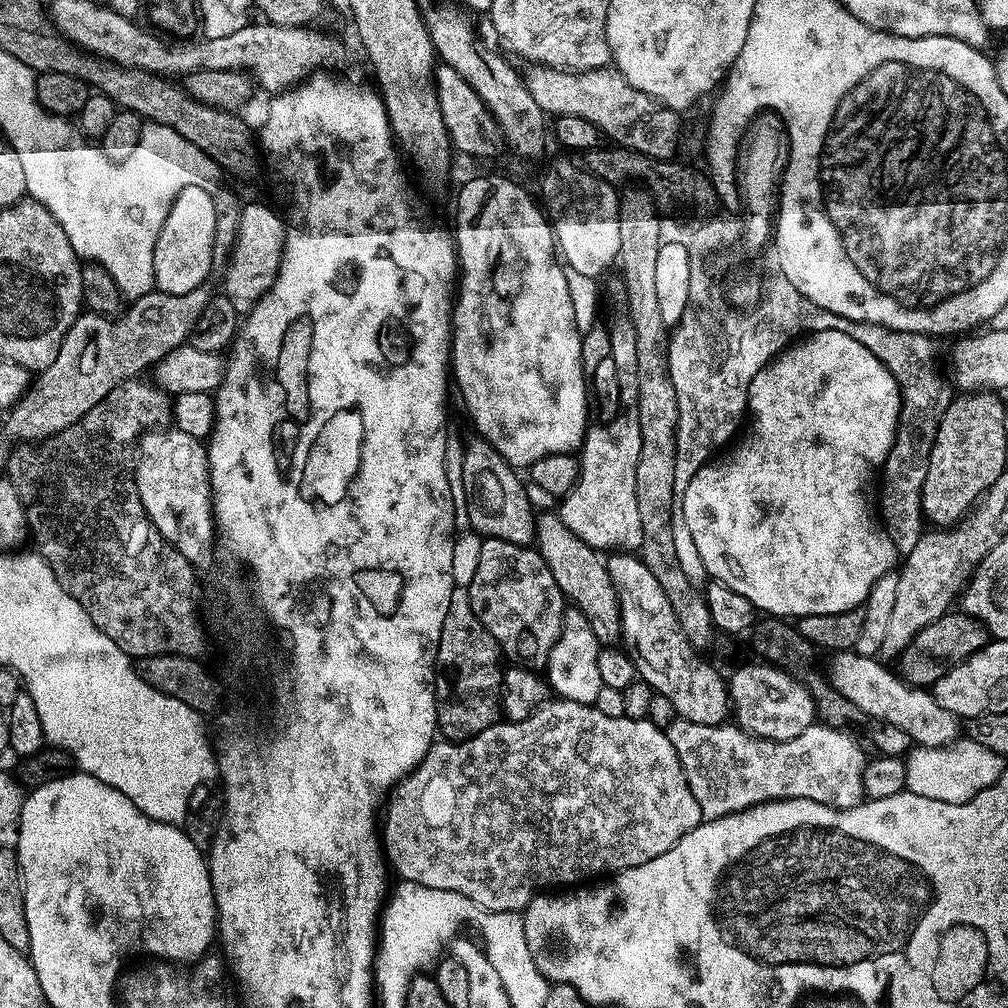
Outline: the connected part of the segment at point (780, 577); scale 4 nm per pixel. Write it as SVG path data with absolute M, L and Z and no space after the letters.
M822 330L814 332L812 335L805 335L803 338L796 340L788 345L778 356L776 356L776 368L772 368L772 376L764 376L764 412L760 412L760 419L751 417L750 424L756 428L756 436L752 436L752 440L748 440L748 444L744 444L744 460L728 460L728 464L724 464L724 468L728 468L728 472L720 472L720 480L724 480L724 488L686 488L681 495L683 502L683 514L685 516L686 525L690 529L694 545L698 550L698 558L702 558L705 573L713 581L730 586L730 590L738 590L738 594L742 594L742 598L750 598L750 602L761 613L767 614L772 618L799 618L801 616L809 616L810 614L838 614L845 612L851 608L859 608L864 604L867 596L870 594L871 586L876 579L882 577L887 572L893 571L898 564L898 553L887 531L881 524L881 517L878 515L877 505L874 503L874 494L872 498L872 483L877 483L878 473L883 469L888 452L892 448L892 443L896 441L896 426L900 422L900 388L896 384L896 380L890 374L890 370L884 363L874 354L870 354L870 350L866 350L866 346L862 346L862 342L854 342L854 338L850 338L847 334L842 334L837 330Z

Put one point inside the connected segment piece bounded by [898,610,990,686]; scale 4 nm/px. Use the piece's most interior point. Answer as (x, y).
(936, 649)

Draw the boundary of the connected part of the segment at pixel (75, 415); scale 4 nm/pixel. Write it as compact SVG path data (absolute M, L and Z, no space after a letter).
M201 286L186 294L170 294L153 290L135 297L129 303L132 305L129 308L127 305L115 318L89 310L77 316L70 330L62 338L58 358L54 358L50 366L41 370L31 381L24 395L11 405L7 413L9 416L4 420L5 434L10 439L16 440L12 442L39 442L80 420L106 394L110 394L114 385L122 384L129 378L139 377L143 373L140 372L143 368L155 365L165 353L185 343L195 333L202 310L210 303L210 292L206 289L207 287Z

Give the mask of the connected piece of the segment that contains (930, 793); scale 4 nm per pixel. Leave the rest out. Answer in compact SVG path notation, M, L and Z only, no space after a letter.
M960 738L951 746L942 748L913 747L904 760L906 778L904 786L907 791L922 798L934 798L951 804L961 804L986 790L1006 770L1005 757L978 746L978 742Z

